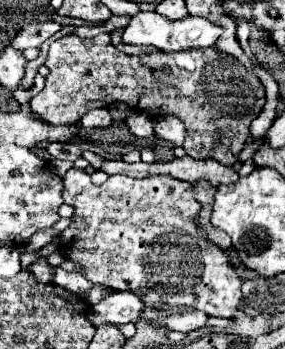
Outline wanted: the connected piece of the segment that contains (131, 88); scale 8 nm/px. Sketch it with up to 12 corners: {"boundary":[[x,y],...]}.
{"boundary":[[109,34],[51,44],[29,102],[55,126],[127,102],[237,162],[265,88],[215,48],[127,56]]}

